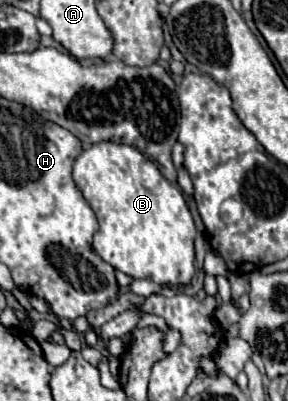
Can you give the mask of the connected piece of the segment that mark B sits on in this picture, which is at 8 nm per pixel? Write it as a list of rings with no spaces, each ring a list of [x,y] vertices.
[[[111,141],[95,143],[77,157],[73,167],[73,177],[77,187],[83,191],[87,203],[91,205],[93,213],[97,215],[99,231],[93,237],[93,249],[103,261],[107,261],[111,267],[123,271],[133,279],[151,279],[159,285],[181,287],[193,279],[195,223],[183,199],[183,193],[179,187],[171,185],[159,173],[159,169],[149,159],[145,159],[135,147],[117,145]]]

